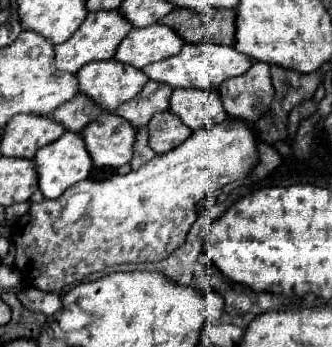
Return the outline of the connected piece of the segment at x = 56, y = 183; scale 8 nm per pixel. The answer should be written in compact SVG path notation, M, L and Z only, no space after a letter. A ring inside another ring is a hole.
M65 132L59 140L37 150L33 160L37 166L37 174L39 174L39 190L45 198L51 198L51 200L59 198L69 186L85 180L93 168L93 160L89 156L89 150L87 150L81 134L75 134L75 132Z

